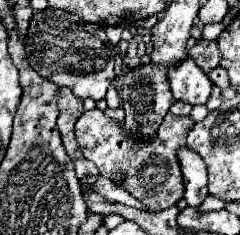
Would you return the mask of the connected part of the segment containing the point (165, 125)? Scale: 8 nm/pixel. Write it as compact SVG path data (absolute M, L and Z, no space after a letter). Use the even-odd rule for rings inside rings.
M92 109L78 117L74 133L82 155L94 161L102 177L114 179L116 175L122 175L124 179L118 185L136 199L140 199L144 205L148 205L150 211L156 211L176 205L176 201L184 195L184 179L178 163L178 151L186 145L186 135L194 127L194 123L196 121L192 117L166 113L164 121L158 127L158 133L150 141L140 141L136 137L126 137L122 125L106 117L104 111Z

